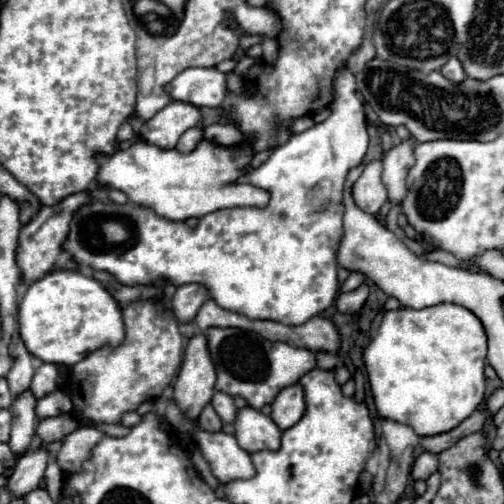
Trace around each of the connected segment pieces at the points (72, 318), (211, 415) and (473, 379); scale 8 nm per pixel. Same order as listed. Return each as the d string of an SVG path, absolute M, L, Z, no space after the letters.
M56 270L28 286L18 304L18 332L32 356L70 366L86 352L94 352L98 344L122 344L122 310L94 278L78 270Z
M210 404L198 416L198 426L206 428L208 432L218 432L222 428L222 420L220 420L220 416L214 412L214 408Z
M442 302L422 310L398 308L386 312L378 334L364 350L364 364L378 414L388 420L398 420L400 424L410 424L418 436L434 436L456 428L484 400L486 350L488 344L482 322L462 306Z

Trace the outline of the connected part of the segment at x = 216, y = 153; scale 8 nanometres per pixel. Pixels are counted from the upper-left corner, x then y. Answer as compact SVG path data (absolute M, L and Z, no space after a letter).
M200 140L192 152L160 150L146 142L134 142L128 148L116 148L112 154L96 154L96 184L122 190L134 204L146 204L168 220L202 218L210 212L234 206L262 208L268 192L250 184L236 184L236 178L248 170L252 152L248 146L226 148L210 140Z

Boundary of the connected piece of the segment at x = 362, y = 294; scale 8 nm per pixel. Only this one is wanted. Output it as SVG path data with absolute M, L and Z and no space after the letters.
M364 282L364 284L358 286L356 290L340 294L338 300L336 300L336 308L338 308L340 312L356 312L356 310L366 302L366 298L368 298L368 284Z

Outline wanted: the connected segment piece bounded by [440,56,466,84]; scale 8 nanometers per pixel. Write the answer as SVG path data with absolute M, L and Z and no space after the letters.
M450 56L450 60L440 68L440 74L446 76L450 82L456 82L456 84L466 78L464 72L462 72L462 64L460 64L458 58L454 58L454 56Z

